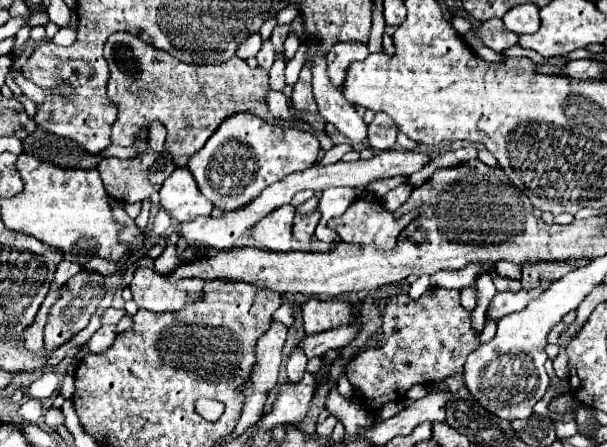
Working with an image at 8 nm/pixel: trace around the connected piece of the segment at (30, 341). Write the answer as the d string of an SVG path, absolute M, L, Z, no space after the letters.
M59 288L51 290L47 294L45 302L41 304L41 308L37 312L35 322L25 330L25 334L23 334L23 346L27 350L31 350L31 352L41 352L43 350L43 328L45 328L45 322L47 322L47 312L57 302L57 296L59 296Z

